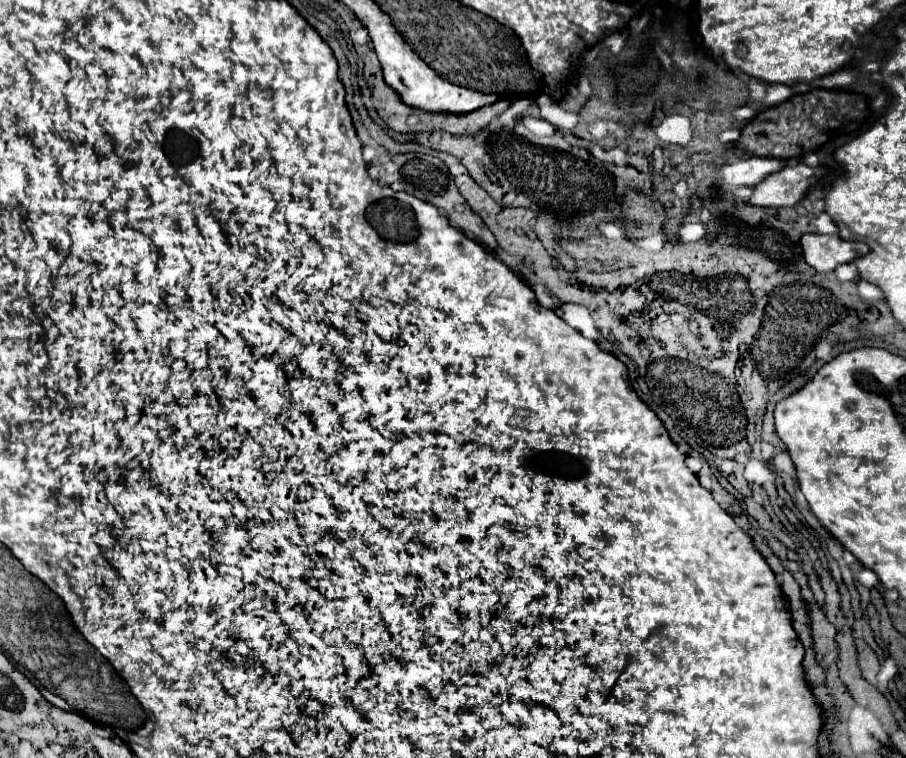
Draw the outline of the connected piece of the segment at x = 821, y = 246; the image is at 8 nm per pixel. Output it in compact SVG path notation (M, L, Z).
M804 233L800 237L802 257L816 271L832 271L840 263L850 263L852 259L868 253L864 243L844 241L838 235L818 235Z

